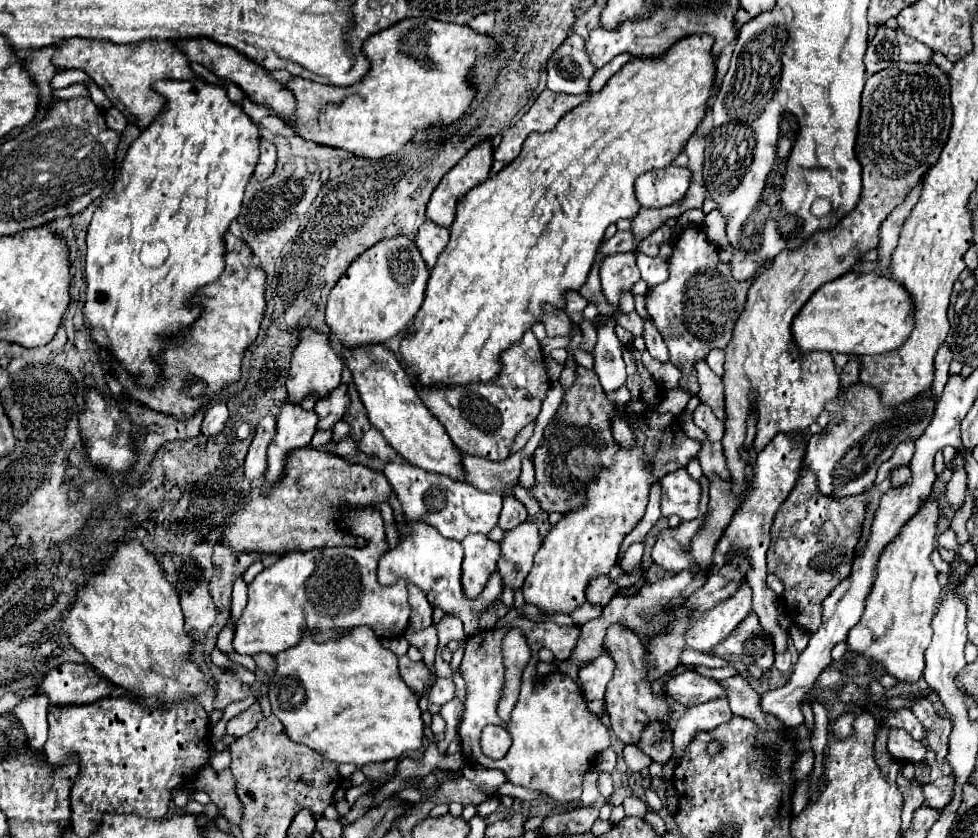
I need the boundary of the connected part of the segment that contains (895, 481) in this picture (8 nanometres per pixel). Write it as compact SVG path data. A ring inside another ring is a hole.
M898 466L890 472L890 482L892 482L894 488L898 488L900 484L904 484L908 480L908 476L910 476L910 468L908 466Z

